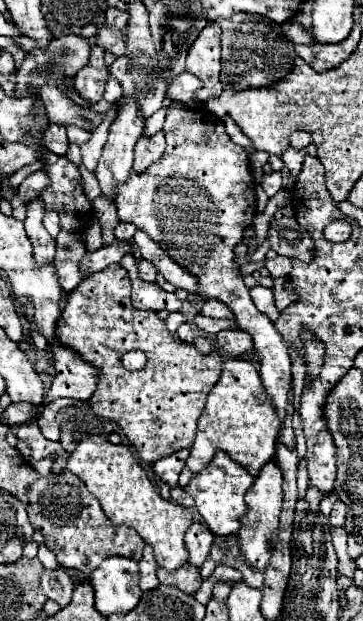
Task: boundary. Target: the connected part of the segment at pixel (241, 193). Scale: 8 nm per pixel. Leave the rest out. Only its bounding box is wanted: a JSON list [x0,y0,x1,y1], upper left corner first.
[115,105,293,417]

